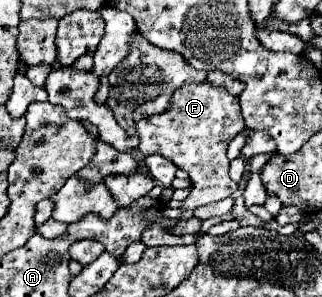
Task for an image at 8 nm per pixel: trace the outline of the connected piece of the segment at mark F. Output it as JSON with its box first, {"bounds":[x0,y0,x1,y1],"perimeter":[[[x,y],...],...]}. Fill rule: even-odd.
{"bounds":[136,81,246,211],"perimeter":[[[204,81],[198,85],[192,83],[176,89],[170,101],[172,103],[166,111],[138,121],[136,135],[140,139],[140,153],[158,153],[190,175],[192,189],[188,199],[182,203],[182,211],[230,197],[232,191],[238,189],[238,185],[228,177],[230,161],[226,157],[226,147],[246,127],[240,115],[238,97],[230,95],[224,89],[216,89],[208,81]]]}

